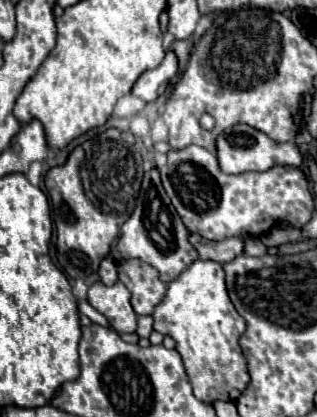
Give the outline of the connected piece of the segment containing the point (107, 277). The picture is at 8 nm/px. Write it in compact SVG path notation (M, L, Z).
M106 258L106 260L100 264L98 274L100 274L100 280L102 280L106 286L114 286L114 284L118 282L118 268L116 268L116 262Z

